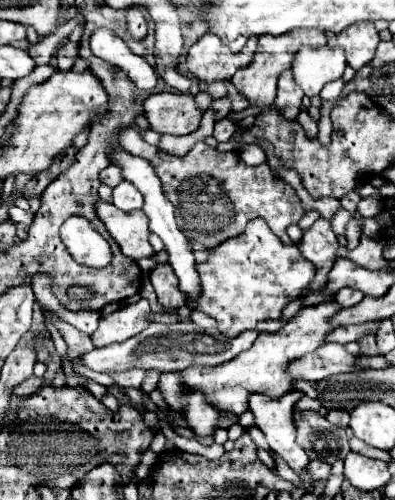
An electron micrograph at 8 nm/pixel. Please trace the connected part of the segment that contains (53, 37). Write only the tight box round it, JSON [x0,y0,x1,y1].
[28,20,79,66]

